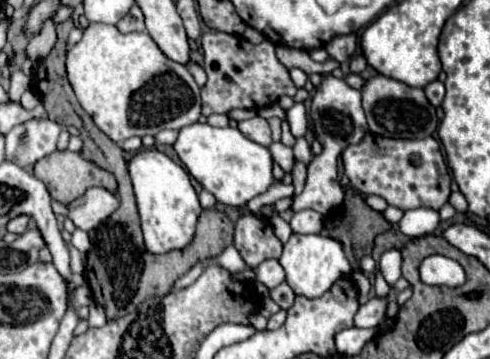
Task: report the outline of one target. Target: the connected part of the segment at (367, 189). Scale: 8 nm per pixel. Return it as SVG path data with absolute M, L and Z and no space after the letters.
M367 133L357 145L349 145L343 153L343 167L347 157L347 177L361 195L379 195L389 205L403 211L429 207L439 211L451 193L451 175L447 171L441 145L433 137L425 139L393 139Z

